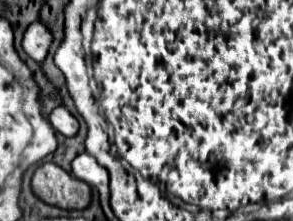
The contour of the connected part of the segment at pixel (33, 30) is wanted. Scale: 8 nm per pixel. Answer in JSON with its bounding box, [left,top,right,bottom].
[23,21,53,63]

